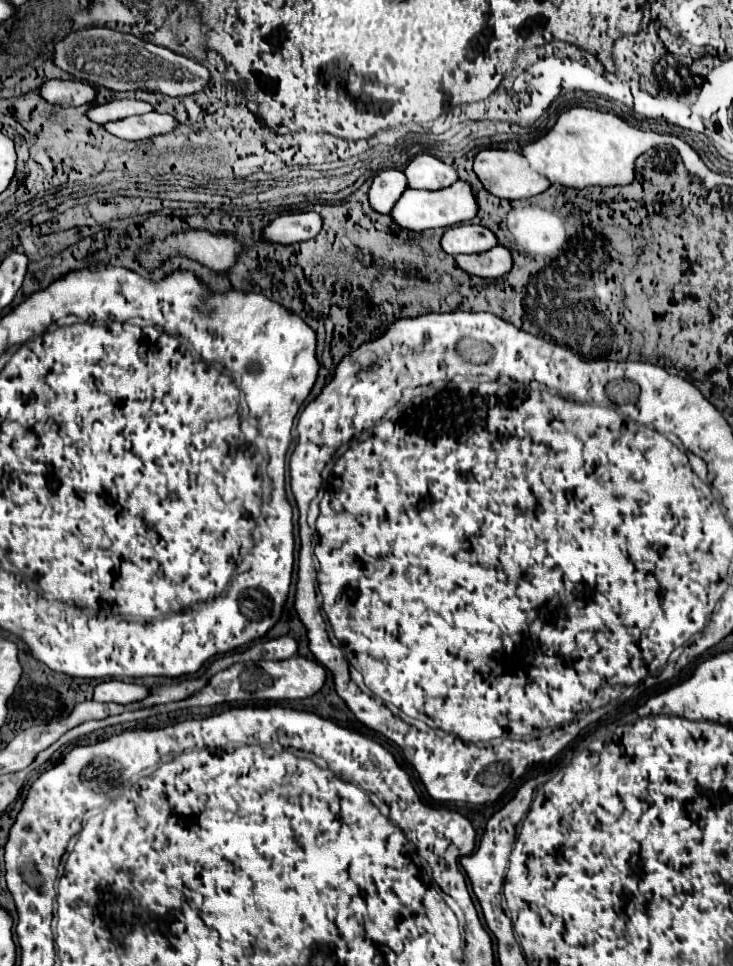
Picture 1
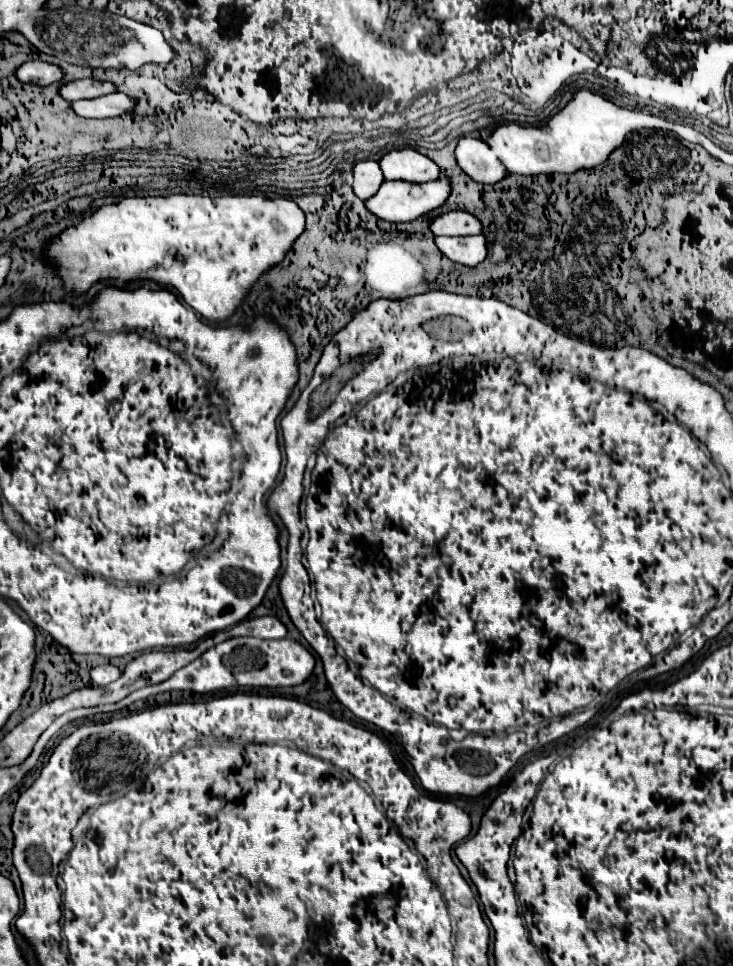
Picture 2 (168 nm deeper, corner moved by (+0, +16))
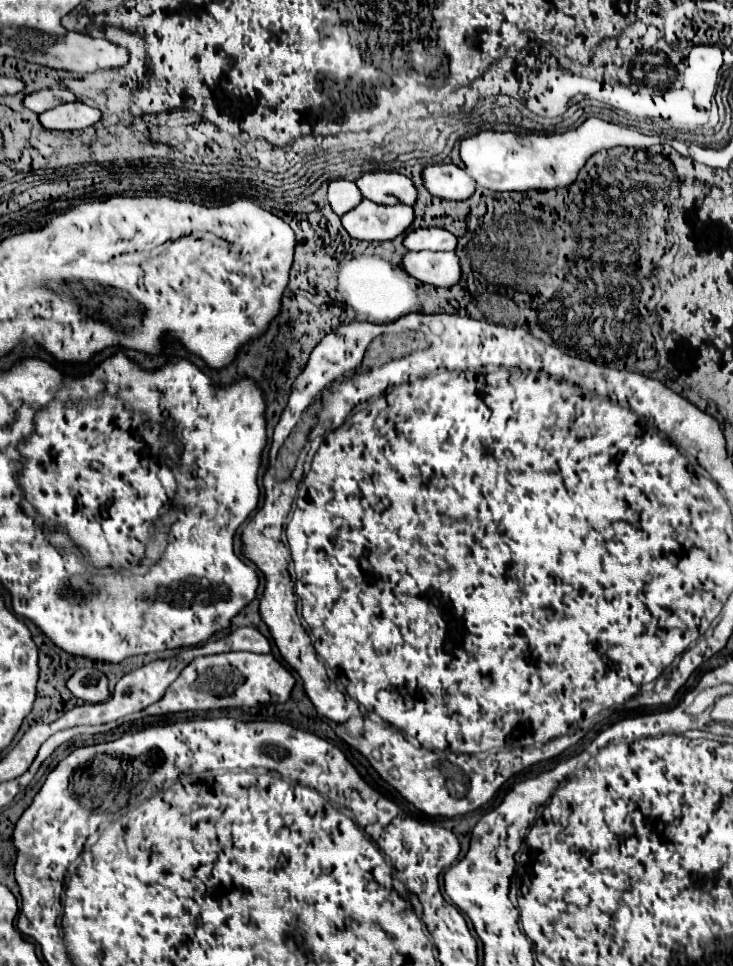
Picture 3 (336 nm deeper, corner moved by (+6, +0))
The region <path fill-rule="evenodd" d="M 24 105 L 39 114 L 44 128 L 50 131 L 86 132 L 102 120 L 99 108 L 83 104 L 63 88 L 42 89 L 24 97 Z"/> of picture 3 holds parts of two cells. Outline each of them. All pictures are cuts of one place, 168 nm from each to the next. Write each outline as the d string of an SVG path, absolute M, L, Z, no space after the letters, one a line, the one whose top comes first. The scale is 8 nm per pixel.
M63 88L42 89L24 97L24 105L30 111L43 114L60 104L79 102L78 98Z
M79 101L60 104L59 107L39 114L39 120L43 127L50 131L79 131L84 133L102 120L102 112L99 108L92 108L92 106Z

